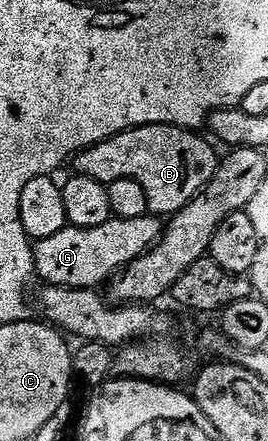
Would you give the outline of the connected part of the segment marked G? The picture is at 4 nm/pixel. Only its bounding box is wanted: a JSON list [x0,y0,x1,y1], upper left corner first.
[34,215,164,289]

